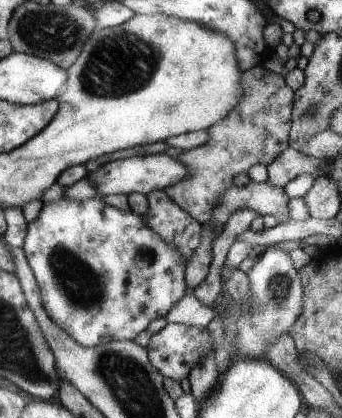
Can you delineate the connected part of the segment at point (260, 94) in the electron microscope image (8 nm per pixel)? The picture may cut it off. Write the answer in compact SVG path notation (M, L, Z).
M254 66L252 69L241 72L241 87L244 88L241 101L226 117L207 130L207 140L201 146L182 151L177 161L189 168L189 174L181 182L166 186L165 194L177 204L181 210L198 223L206 223L213 216L214 206L218 206L222 194L232 185L238 174L246 173L255 164L268 165L289 144L289 129L292 125L293 91L290 90L285 78L280 74L267 71L263 66Z

